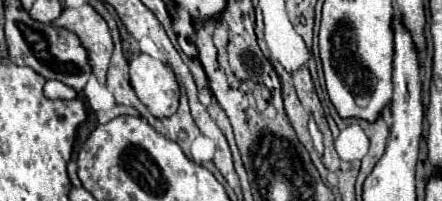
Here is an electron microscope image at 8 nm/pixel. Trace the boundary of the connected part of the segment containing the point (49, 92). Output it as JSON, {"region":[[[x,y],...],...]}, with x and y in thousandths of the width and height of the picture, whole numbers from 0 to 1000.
{"region":[[[109,398],[104,428],[100,428],[100,468],[113,498],[127,498],[127,488],[163,498],[163,488],[172,488],[172,458],[163,438],[154,438],[149,418],[136,418],[131,398]]]}

